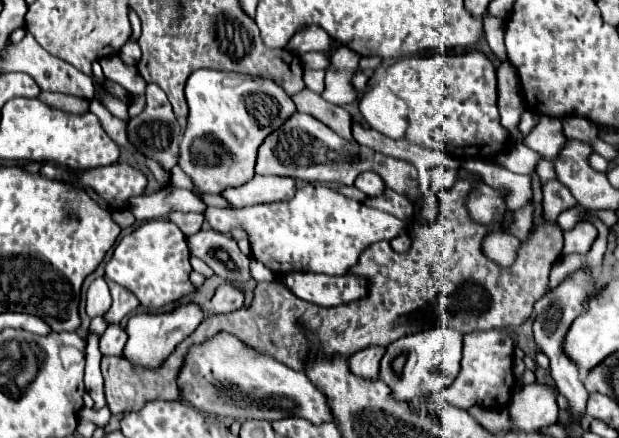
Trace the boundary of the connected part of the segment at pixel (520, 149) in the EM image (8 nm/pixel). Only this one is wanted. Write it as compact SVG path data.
M518 143L518 147L514 147L514 151L506 151L506 155L498 155L498 159L490 159L490 161L512 173L530 175L536 169L538 159L540 159L540 155L536 151L532 151L524 143Z

